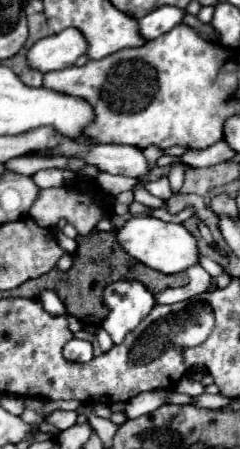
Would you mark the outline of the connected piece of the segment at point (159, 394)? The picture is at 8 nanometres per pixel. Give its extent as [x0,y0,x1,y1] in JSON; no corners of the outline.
[124,390,166,418]

